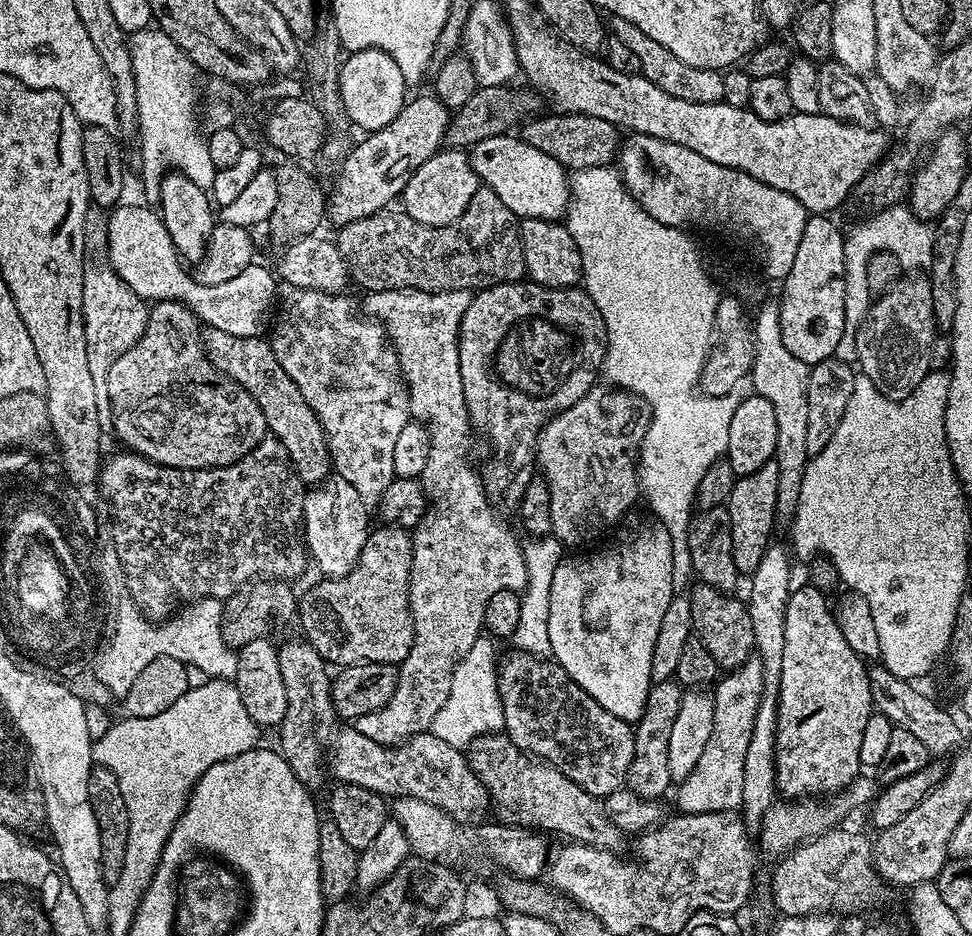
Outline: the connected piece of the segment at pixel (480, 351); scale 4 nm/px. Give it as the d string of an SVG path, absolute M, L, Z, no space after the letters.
M517 282L495 284L472 296L460 323L460 373L468 415L492 443L492 473L486 480L491 485L493 497L501 496L512 506L519 505L526 486L534 479L534 472L528 467L533 467L536 440L541 430L556 413L574 406L574 402L596 387L607 349L608 335L602 314L583 287L547 288L531 282Z

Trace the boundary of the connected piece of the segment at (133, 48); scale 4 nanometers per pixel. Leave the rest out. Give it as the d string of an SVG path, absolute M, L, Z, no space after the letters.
M159 26L131 33L128 49L136 83L136 119L145 174L160 178L169 170L181 172L197 186L211 189L217 169L210 160L205 133L200 133L201 117L196 117L196 103L200 100L196 64Z

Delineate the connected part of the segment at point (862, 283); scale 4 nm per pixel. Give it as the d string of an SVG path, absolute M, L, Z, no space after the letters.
M903 203L893 205L892 208L882 208L873 212L861 224L847 229L844 237L844 281L846 282L846 322L844 333L838 342L835 359L843 364L856 364L856 332L860 328L864 315L868 313L870 293L866 286L866 266L875 252L889 252L898 258L901 269L926 270L932 264L932 237L934 228L929 221L922 220L912 213L911 207Z

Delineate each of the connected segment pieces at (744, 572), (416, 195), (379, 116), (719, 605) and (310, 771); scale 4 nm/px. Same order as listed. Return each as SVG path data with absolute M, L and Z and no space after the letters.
M771 459L754 474L739 477L727 500L728 517L730 518L730 542L734 550L734 566L740 571L741 577L748 578L754 570L758 570L758 562L762 562L762 554L766 554L768 545L773 543L772 527L778 523L776 503L778 502L778 462Z
M445 147L412 171L410 182L406 182L402 193L402 211L414 218L414 222L422 222L426 226L446 226L454 222L454 218L462 218L462 210L470 206L470 198L474 198L481 186L468 161L468 152Z
M377 48L351 53L348 61L340 64L340 98L345 117L353 120L365 133L377 132L392 122L406 103L406 85L398 62Z
M697 583L695 587L693 592L687 593L692 630L702 646L710 650L710 658L714 658L717 669L731 670L753 659L756 643L747 603L743 599L735 600L735 595L722 593L709 584Z
M300 638L279 645L278 666L282 669L282 682L286 685L286 718L278 726L278 751L300 781L309 790L317 790L324 784L326 753L338 728L338 717L331 701L333 677L318 650Z

